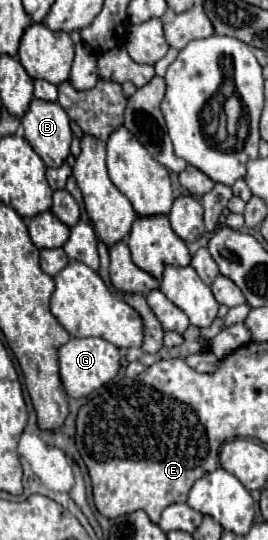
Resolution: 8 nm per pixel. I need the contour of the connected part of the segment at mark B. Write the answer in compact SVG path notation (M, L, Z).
M32 100L30 110L22 116L24 138L48 168L58 168L70 156L72 130L68 114L58 102Z

